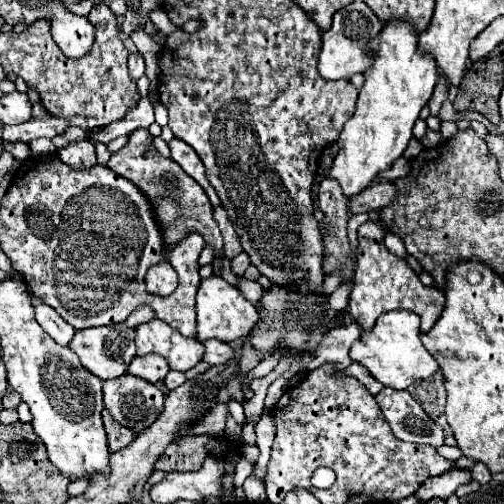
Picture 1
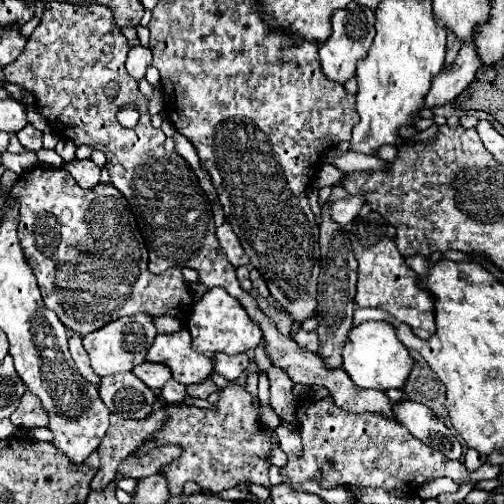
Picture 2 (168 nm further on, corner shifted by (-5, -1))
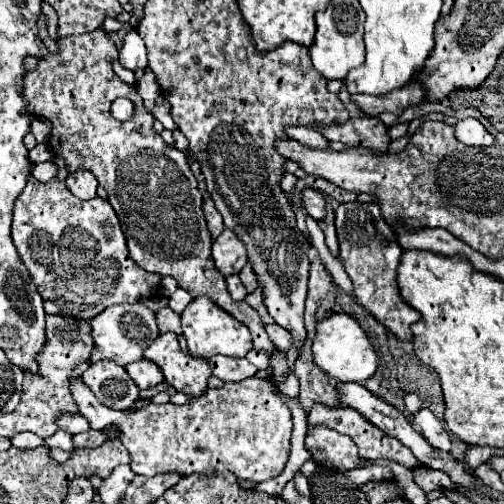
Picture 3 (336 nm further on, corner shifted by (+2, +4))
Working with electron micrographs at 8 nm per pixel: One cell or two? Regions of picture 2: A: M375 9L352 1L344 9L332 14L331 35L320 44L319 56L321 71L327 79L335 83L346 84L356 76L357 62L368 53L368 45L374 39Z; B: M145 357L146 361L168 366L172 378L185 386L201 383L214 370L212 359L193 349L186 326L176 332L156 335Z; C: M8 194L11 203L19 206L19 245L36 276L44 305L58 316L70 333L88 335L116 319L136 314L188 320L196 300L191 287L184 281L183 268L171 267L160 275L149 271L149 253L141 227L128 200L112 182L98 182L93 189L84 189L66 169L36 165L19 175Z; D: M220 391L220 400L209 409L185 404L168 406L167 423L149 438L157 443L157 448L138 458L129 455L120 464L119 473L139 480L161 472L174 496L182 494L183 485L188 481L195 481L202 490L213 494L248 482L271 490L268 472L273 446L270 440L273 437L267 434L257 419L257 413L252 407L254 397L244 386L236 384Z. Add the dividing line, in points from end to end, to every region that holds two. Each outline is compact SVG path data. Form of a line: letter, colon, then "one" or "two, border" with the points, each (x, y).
A: one
B: one
C: one
D: two, border (158, 445), (173, 443), (182, 449), (179, 457), (165, 465), (161, 471)

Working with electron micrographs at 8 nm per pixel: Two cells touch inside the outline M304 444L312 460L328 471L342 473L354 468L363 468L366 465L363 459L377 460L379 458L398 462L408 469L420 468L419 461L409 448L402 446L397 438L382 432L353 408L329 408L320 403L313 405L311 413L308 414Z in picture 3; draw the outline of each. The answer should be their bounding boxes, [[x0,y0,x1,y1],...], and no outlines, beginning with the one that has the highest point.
[[308,403,420,468],[304,425,366,473]]

